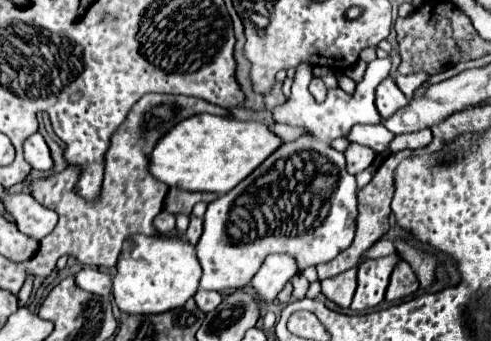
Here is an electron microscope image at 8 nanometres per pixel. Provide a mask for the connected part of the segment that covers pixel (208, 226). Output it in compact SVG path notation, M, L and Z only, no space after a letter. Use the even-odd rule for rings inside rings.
M375 59L367 65L367 71L353 95L347 95L341 89L331 89L327 93L327 99L323 103L315 103L307 81L313 78L312 65L299 65L291 97L283 105L277 105L273 109L273 119L277 123L285 125L307 125L307 133L303 133L299 139L291 143L283 143L277 151L273 151L245 181L241 181L233 191L217 197L207 205L205 213L205 225L203 235L197 243L197 259L203 269L201 277L201 289L207 291L225 291L225 289L241 289L245 287L253 275L259 271L261 261L269 253L287 253L297 261L299 273L307 267L327 263L335 259L341 251L345 251L353 237L355 237L355 225L357 225L357 183L355 177L347 173L345 155L333 149L333 139L344 137L351 131L355 123L381 123L381 115L375 107L375 87L385 79L391 69L391 59ZM305 197L313 197L313 205L305 207Z

